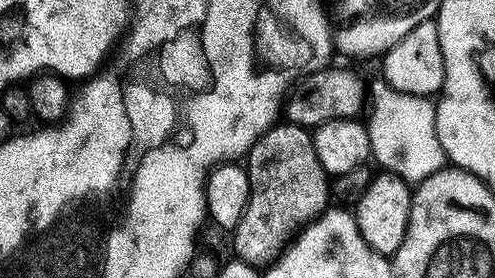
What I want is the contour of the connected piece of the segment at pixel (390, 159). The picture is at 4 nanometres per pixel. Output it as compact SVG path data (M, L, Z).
M388 93L388 109L380 109L380 133L369 133L368 138L372 144L371 156L376 157L376 161L380 164L381 170L390 172L401 180L409 183L419 183L425 181L430 175L434 175L439 169L445 168L440 162L440 151L442 143L438 131L432 133L433 127L436 126L436 113L428 113L428 106L433 103L428 102L424 105L427 97L419 97L417 101L412 101L414 95L404 94L402 97L396 97L395 93Z

